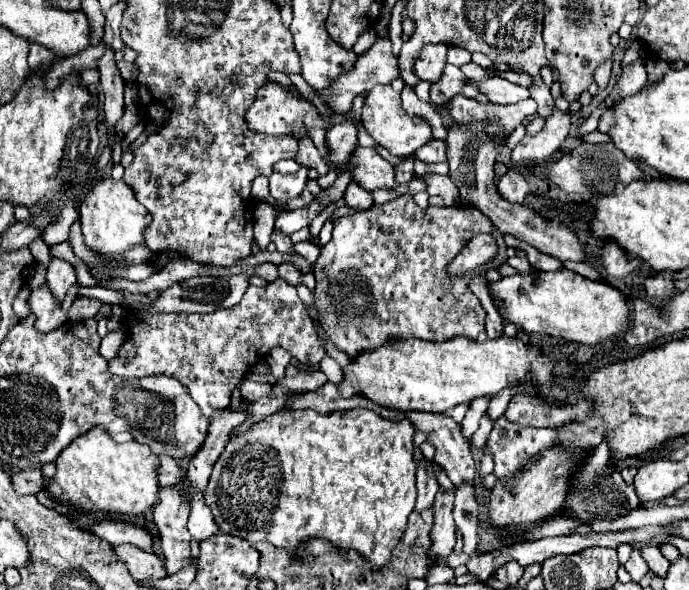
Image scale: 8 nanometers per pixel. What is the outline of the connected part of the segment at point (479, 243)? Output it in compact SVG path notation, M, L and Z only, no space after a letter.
M478 234L466 248L452 260L450 264L450 274L452 276L462 276L466 270L474 270L482 264L488 264L496 254L496 242L490 234Z

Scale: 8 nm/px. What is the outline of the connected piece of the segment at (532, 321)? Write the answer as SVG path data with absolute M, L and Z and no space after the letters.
M570 270L536 272L534 276L530 272L514 274L498 282L488 282L488 290L500 318L528 334L550 334L572 342L598 344L622 334L630 324L626 300L616 288Z

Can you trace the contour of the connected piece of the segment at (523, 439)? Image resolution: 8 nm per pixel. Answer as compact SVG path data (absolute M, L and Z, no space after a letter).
M504 416L494 422L486 452L494 456L494 474L506 478L516 474L530 456L552 446L556 440L554 428L532 428L508 422Z

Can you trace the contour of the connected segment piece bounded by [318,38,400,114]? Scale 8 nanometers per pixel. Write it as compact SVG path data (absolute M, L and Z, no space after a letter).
M378 38L376 44L362 56L358 56L354 68L350 72L344 72L342 76L338 76L338 80L334 80L330 84L330 88L322 90L318 94L318 98L334 112L334 114L346 114L350 110L350 104L352 100L364 92L366 88L374 88L376 84L390 84L394 78L398 78L400 72L398 72L398 58L392 54L392 42L386 38Z

